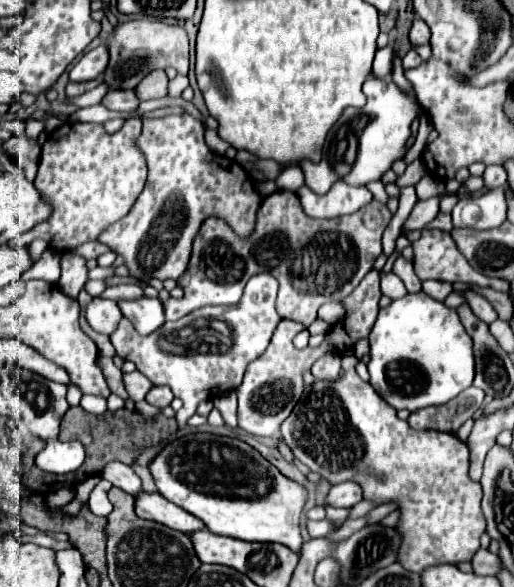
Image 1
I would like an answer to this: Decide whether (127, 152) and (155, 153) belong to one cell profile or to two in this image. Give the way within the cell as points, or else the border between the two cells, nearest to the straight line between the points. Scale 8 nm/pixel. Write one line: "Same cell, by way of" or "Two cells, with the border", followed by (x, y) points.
Two cells, with the border (132, 207), (136, 199), (141, 196), (145, 184), (147, 184), (147, 161), (137, 146), (137, 138), (143, 131), (143, 121)

